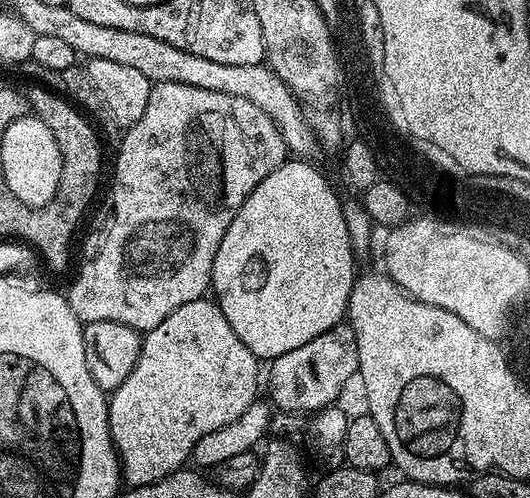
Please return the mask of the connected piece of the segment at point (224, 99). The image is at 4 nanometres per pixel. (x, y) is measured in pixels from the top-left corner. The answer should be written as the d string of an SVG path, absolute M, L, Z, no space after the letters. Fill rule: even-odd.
M157 82L150 92L150 100L146 100L146 112L142 112L142 120L123 131L124 139L120 142L120 151L116 154L116 179L112 182L112 223L108 226L108 235L100 246L93 262L88 262L80 270L80 275L66 290L70 308L76 313L81 323L98 320L114 320L118 324L126 324L130 328L147 332L158 328L174 308L182 308L182 304L190 304L194 300L205 297L212 285L212 269L214 256L218 256L218 244L222 244L222 236L226 236L226 228L234 220L234 216L242 208L242 204L274 172L284 165L289 157L288 145L282 140L278 128L258 108L258 104L250 104L250 100L242 100L242 96L230 96L226 92L210 92L206 88L194 88L190 84L174 84L173 82Z

